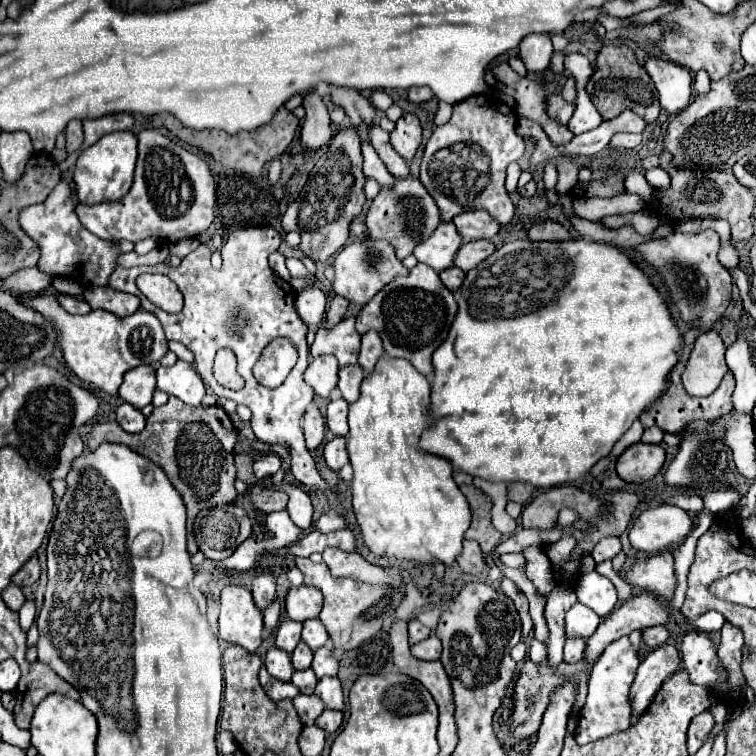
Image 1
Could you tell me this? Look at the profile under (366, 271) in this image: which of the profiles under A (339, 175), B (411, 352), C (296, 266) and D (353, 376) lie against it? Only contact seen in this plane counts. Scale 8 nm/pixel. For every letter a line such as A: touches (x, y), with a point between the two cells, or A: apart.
A: touches (337, 252)
B: touches (386, 285)
C: apart
D: apart

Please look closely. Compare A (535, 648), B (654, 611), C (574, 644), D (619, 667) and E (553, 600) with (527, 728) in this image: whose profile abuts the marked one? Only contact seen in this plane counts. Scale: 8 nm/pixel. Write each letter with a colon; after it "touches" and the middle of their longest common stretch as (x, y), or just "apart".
A: touches (536, 662)
B: touches (586, 664)
C: touches (572, 663)
D: touches (586, 693)
E: touches (555, 664)

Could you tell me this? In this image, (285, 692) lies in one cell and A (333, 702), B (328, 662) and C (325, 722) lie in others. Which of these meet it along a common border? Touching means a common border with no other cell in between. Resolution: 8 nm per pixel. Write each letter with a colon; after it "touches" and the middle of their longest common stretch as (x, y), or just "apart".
A: apart
B: apart
C: apart

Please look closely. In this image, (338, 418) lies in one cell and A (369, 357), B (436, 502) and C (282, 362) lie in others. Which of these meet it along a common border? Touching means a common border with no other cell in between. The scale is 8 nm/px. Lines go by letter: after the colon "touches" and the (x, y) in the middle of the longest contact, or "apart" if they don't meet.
A: apart
B: touches (347, 421)
C: apart

